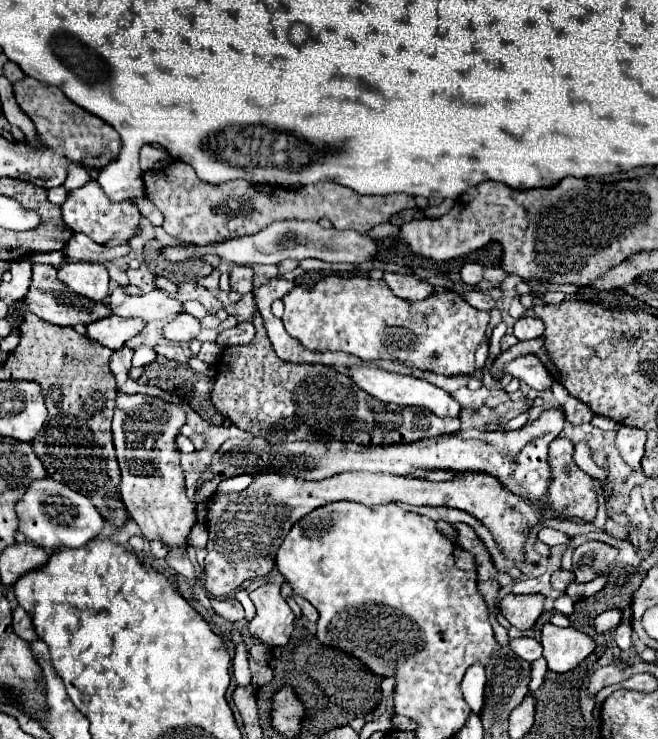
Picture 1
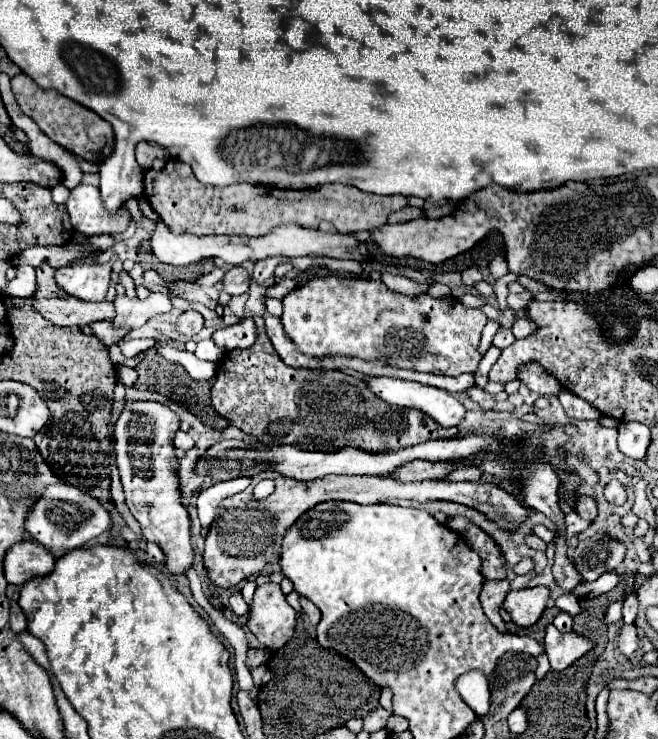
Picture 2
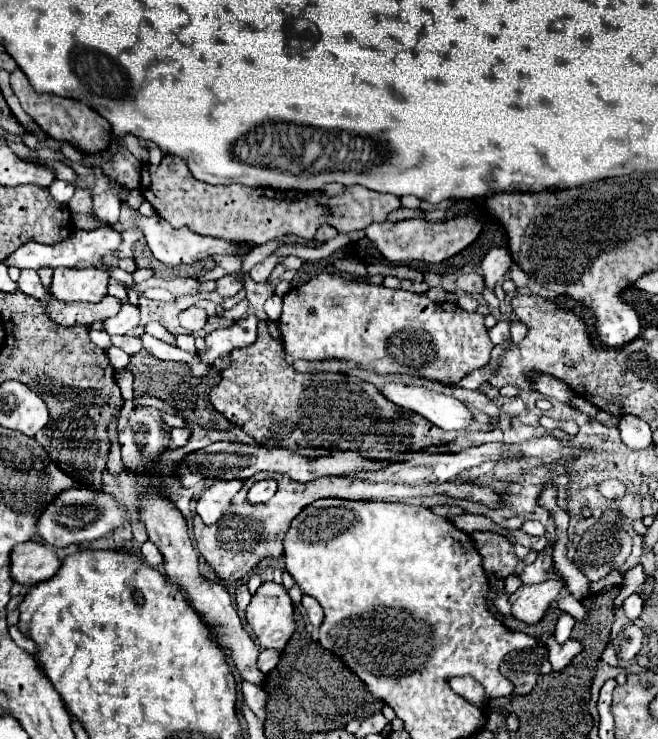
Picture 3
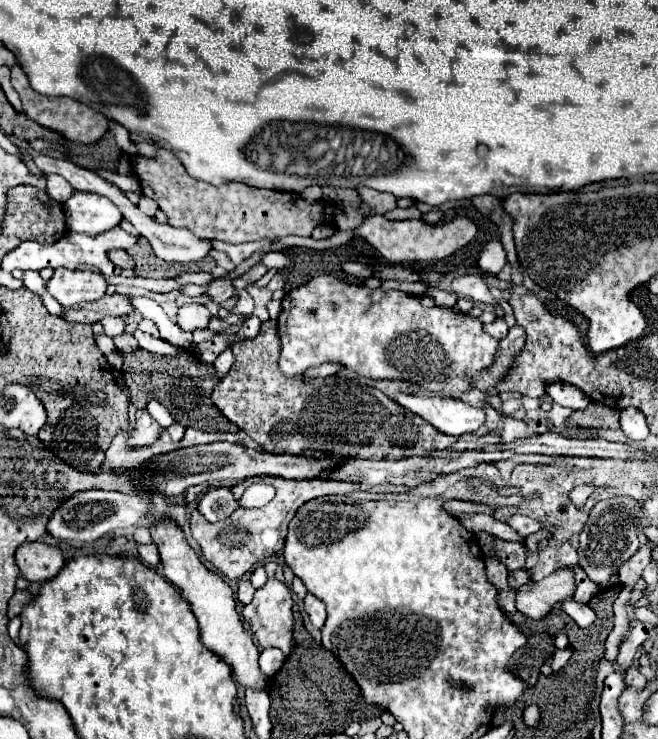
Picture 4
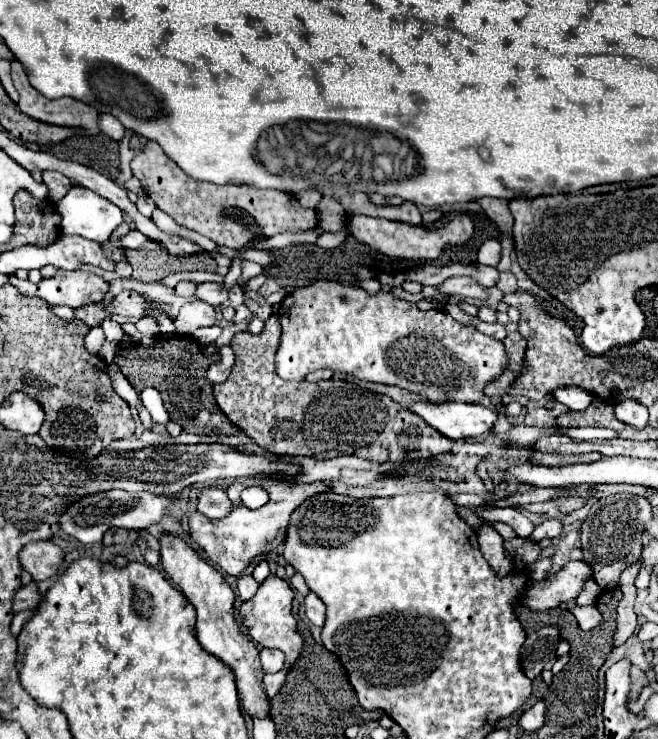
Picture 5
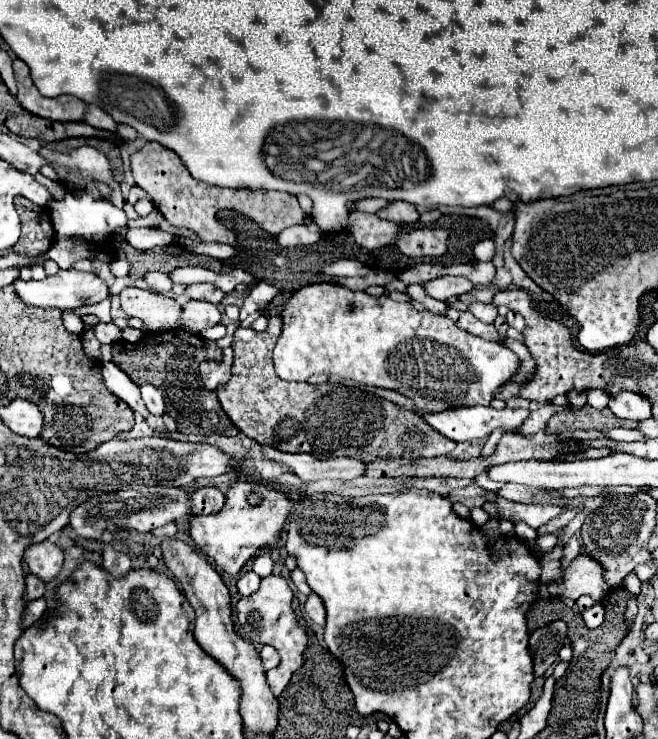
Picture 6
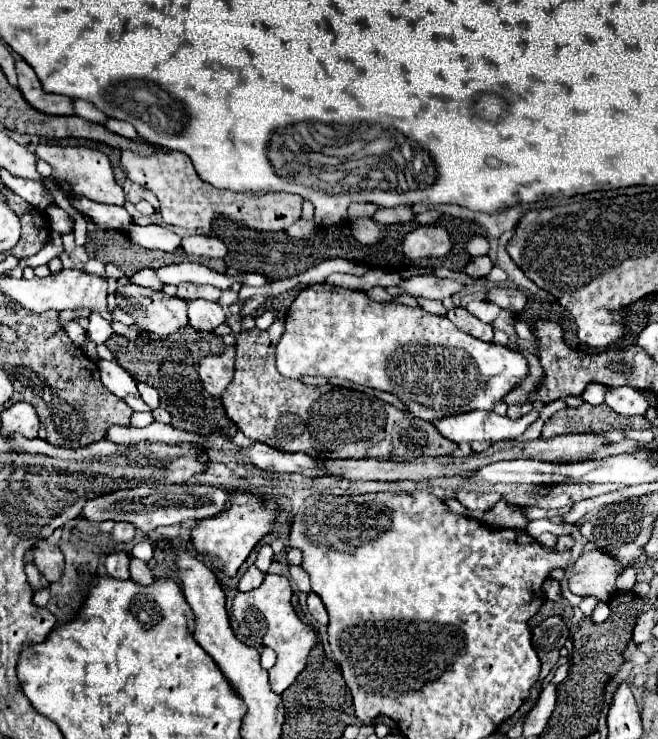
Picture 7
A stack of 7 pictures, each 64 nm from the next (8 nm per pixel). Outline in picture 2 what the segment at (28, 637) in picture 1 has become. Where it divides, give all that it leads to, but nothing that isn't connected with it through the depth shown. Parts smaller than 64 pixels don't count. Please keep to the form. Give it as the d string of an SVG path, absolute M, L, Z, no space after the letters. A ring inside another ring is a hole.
M18 602L10 604L10 628L14 632L24 632L26 630L26 616L22 616L22 610Z

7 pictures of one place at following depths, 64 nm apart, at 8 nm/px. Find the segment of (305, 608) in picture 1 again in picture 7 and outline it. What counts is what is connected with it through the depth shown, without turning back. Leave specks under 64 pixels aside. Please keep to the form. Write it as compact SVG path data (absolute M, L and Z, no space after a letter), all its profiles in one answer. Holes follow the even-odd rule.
M316 592L308 594L308 610L318 624L324 624L324 626L328 624L328 612L326 612L326 608L324 608L324 604Z

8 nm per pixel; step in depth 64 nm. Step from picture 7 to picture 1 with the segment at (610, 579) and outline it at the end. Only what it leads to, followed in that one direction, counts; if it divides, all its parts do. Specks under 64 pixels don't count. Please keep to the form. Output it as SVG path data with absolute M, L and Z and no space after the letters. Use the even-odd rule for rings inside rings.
M506 594L498 606L512 626L518 630L530 630L544 612L544 600L544 594Z

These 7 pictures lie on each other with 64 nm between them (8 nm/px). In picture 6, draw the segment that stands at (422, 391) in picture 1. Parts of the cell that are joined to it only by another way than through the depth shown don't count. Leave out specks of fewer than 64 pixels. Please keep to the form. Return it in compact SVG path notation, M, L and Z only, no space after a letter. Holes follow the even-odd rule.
M456 408L448 412L428 414L424 420L436 428L442 436L454 442L466 442L466 440L480 440L488 438L494 430L502 432L518 432L518 428L526 422L530 416L530 410L522 408Z

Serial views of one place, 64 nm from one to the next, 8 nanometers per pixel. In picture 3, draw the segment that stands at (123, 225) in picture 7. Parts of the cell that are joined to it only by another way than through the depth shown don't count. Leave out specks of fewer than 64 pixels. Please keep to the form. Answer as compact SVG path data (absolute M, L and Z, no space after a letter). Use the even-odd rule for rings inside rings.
M106 191L101 196L93 197L92 212L94 218L106 226L114 226L120 216L120 200L116 192Z

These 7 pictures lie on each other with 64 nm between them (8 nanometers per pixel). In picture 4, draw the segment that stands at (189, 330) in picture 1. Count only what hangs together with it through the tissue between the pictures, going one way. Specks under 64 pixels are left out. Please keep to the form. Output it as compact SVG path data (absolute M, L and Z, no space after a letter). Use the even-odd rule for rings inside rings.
M186 304L178 310L178 326L184 332L194 332L198 328L206 328L212 314L204 304Z

